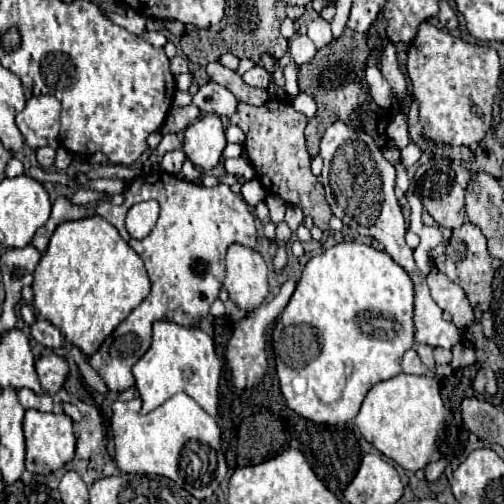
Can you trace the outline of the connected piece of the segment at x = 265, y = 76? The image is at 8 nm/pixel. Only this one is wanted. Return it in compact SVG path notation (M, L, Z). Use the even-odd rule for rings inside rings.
M255 66L251 70L247 70L243 74L243 80L249 84L249 86L255 86L255 88L267 88L269 86L269 72L263 68L263 66Z

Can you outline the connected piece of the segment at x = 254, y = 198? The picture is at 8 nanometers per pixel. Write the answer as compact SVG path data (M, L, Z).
M249 180L249 182L245 182L243 188L241 188L241 196L243 196L243 200L245 200L249 206L257 206L259 202L265 200L267 190L261 186L259 180Z

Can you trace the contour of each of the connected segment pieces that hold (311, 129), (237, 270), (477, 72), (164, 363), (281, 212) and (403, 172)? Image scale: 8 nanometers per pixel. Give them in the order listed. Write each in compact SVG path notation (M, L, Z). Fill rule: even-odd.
M345 28L339 38L333 38L327 46L323 46L313 62L299 66L299 90L307 92L317 102L317 114L309 120L305 128L307 148L311 158L319 154L319 142L329 124L335 120L343 120L347 126L367 132L381 148L387 144L385 126L389 122L389 114L381 110L369 92L365 92L365 68L369 58L367 34Z
M233 244L227 250L227 276L223 286L229 292L229 298L237 302L245 312L259 306L267 292L267 264L263 256L249 246Z
M423 22L411 42L407 70L413 82L413 96L419 100L425 138L451 146L471 146L483 140L491 128L491 106L499 84L499 56L493 48L469 44Z
M171 320L153 322L151 348L133 366L133 376L143 400L141 414L155 410L177 392L189 394L211 416L217 414L221 360L215 354L213 338L199 326L181 326Z
M269 194L269 212L271 212L271 222L279 224L285 216L285 202L281 198L277 198L277 194Z
M399 160L397 164L395 164L396 169L396 195L398 198L401 198L408 190L411 181L409 180L409 172L407 172L407 168L403 166L403 162Z

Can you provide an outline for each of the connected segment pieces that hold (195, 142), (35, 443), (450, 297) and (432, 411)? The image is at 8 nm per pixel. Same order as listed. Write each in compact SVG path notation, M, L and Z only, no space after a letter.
M201 114L185 128L185 154L203 172L219 164L225 144L225 130L217 114Z
M27 410L23 418L23 430L25 430L25 442L27 442L27 456L25 456L25 468L31 474L51 474L65 466L65 462L73 460L75 456L75 432L73 432L73 420L69 416L61 414L43 414L39 410Z
M431 262L431 272L427 274L427 282L431 288L433 300L441 310L447 310L453 316L453 324L457 328L463 330L475 320L473 308L469 306L469 300L465 298L465 292L461 290L461 286L449 280L449 276L441 274L441 270L437 270L433 262Z
M397 374L375 384L367 392L355 424L365 440L373 444L383 456L395 460L405 470L417 472L431 460L437 432L444 427L445 415L445 404L441 400L439 386L431 376Z

